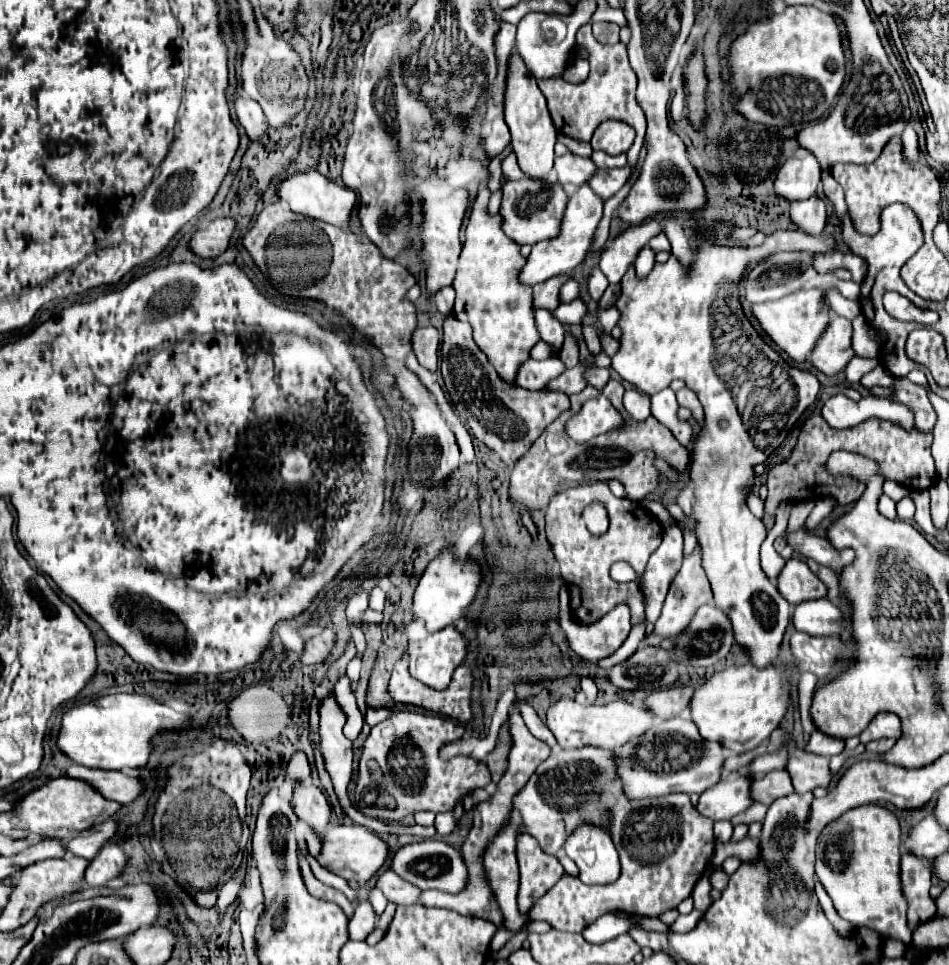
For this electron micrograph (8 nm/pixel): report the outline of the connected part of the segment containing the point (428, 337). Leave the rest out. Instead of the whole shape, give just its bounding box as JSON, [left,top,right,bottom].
[412,327,440,371]

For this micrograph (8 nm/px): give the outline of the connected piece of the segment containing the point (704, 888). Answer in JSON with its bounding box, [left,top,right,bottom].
[692,875,712,913]

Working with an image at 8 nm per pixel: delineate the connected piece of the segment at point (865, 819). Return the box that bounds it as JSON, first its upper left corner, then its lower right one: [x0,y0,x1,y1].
[816,803,912,943]

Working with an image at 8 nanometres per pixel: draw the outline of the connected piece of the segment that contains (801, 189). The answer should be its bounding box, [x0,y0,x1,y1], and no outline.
[774,155,820,201]

